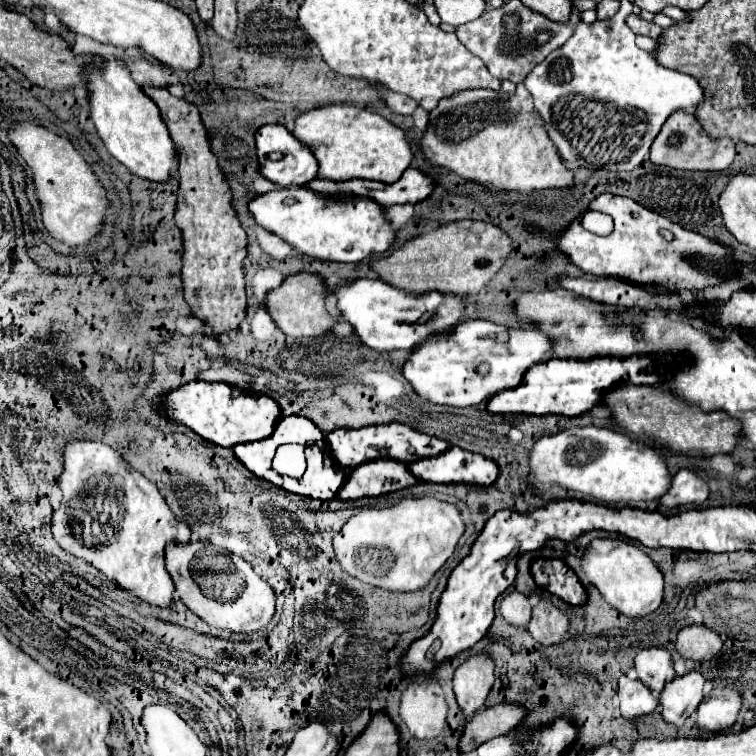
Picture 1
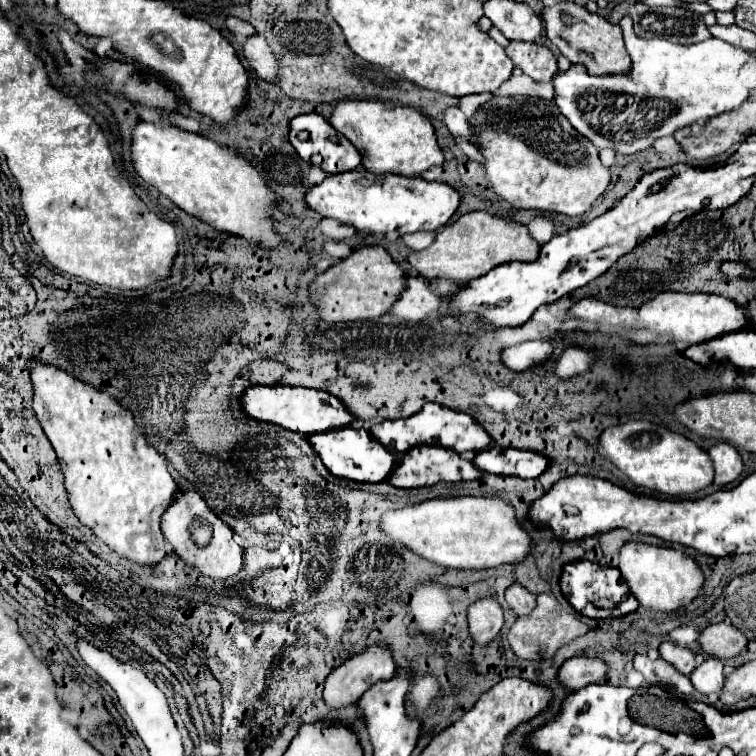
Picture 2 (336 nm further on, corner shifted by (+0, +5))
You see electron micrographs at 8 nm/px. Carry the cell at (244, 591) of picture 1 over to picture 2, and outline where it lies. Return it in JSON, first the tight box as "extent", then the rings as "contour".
{"extent":[162,490,244,580],"contour":[[[194,490],[182,492],[168,506],[162,516],[162,534],[180,560],[210,580],[228,580],[244,570],[242,548],[234,542],[234,532],[206,506],[202,496]]]}

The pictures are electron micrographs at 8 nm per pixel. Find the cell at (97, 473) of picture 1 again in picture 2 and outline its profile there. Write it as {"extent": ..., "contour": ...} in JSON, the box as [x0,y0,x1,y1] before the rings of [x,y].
{"extent":[28,362,178,566],"contour":[[[28,362],[28,366],[34,384],[34,412],[38,416],[38,422],[42,424],[46,438],[58,454],[64,472],[64,486],[74,514],[118,556],[140,566],[156,566],[166,556],[166,542],[160,532],[160,518],[178,492],[176,482],[166,470],[166,460],[146,444],[142,432],[132,420],[132,414],[124,410],[114,398],[98,392],[96,388],[80,382],[60,368],[40,362]]]}

